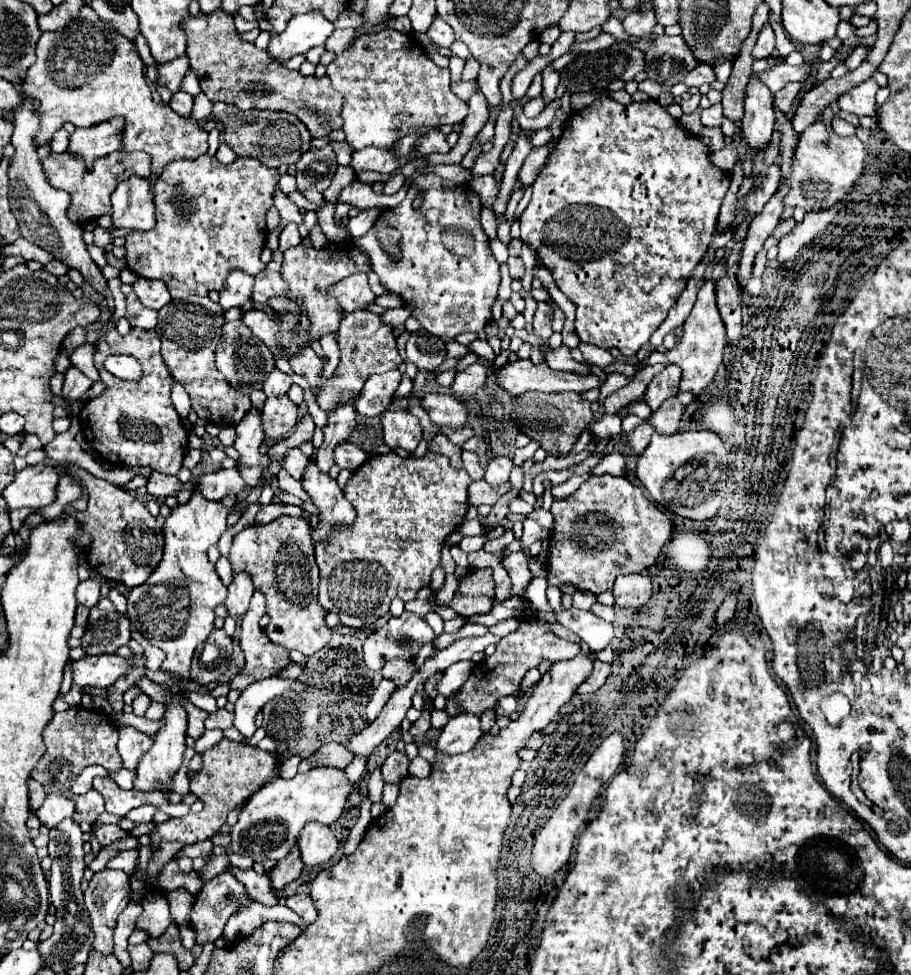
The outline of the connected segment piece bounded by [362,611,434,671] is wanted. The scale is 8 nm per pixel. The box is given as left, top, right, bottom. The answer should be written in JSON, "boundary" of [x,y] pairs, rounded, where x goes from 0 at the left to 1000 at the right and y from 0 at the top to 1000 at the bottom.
{"boundary":[[[443,627],[439,633],[430,633],[422,643],[406,649],[397,662],[400,682],[406,688],[417,688],[428,676],[452,678],[452,672],[465,662],[474,659],[476,647],[472,641],[454,631]]]}

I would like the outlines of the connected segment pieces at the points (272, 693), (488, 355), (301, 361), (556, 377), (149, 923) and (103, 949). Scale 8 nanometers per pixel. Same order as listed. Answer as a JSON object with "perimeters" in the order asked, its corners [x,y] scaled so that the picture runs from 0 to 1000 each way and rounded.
{"perimeters":[[[[296,694],[290,698],[281,698],[272,703],[261,719],[257,721],[257,746],[266,752],[266,756],[277,756],[281,750],[279,735],[281,731],[301,717],[303,713],[310,713],[314,709],[325,709],[326,711],[340,709],[344,705],[325,696],[310,696],[310,694]]],[[[523,348],[516,354],[514,354],[514,358],[519,362],[521,361],[524,365],[530,366],[538,370],[541,370],[544,365],[533,349]]],[[[338,356],[334,358],[334,362],[329,362],[329,366],[323,366],[318,368],[318,376],[325,385],[332,385],[336,387],[336,391],[340,393],[342,401],[345,401],[345,409],[349,405],[349,395],[351,395],[351,385],[353,385],[353,368]]],[[[582,368],[564,370],[551,378],[540,378],[544,387],[544,395],[560,405],[573,405],[580,401],[593,403],[641,403],[650,397],[659,397],[659,389],[654,385],[637,387],[632,383],[606,381],[599,372],[586,374]]],[[[165,914],[162,918],[158,918],[156,930],[158,930],[158,934],[149,945],[149,953],[160,955],[162,963],[176,961],[189,947],[182,920],[176,914]]],[[[108,893],[97,906],[92,926],[99,934],[99,951],[103,955],[101,971],[112,979],[121,979],[125,973],[123,957],[130,938],[141,928],[141,916],[143,899],[136,893]]]]}

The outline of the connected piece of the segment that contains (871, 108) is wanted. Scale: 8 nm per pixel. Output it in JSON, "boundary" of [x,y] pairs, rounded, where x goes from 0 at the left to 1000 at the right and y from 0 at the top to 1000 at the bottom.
{"boundary":[[[951,81],[948,85],[935,89],[933,93],[929,93],[922,102],[920,102],[920,110],[924,114],[937,116],[942,120],[946,118],[962,118],[962,106],[959,106],[959,97],[966,91],[966,87],[959,81]]]}

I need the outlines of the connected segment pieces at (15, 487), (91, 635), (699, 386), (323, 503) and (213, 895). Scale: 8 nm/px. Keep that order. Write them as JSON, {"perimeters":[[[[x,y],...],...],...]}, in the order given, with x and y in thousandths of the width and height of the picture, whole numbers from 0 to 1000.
{"perimeters":[[[[31,477],[18,487],[18,493],[4,502],[4,512],[11,522],[50,520],[61,514],[64,483],[57,477]]],[[[110,614],[105,623],[99,625],[99,639],[90,653],[90,664],[97,672],[114,672],[114,670],[127,670],[130,664],[138,662],[143,657],[143,637],[134,633],[121,614]]],[[[775,286],[773,292],[766,296],[766,307],[760,315],[760,321],[755,323],[753,331],[751,331],[751,346],[749,352],[735,360],[722,362],[718,360],[714,366],[708,369],[709,375],[721,372],[742,372],[749,378],[749,393],[746,393],[746,401],[760,401],[762,405],[766,405],[773,397],[777,397],[793,372],[795,366],[795,358],[797,358],[799,350],[797,350],[797,337],[795,337],[795,329],[788,321],[786,315],[786,290],[782,286]]],[[[342,469],[336,477],[336,483],[332,489],[332,499],[340,506],[342,514],[351,522],[351,528],[349,528],[351,538],[349,538],[349,543],[342,545],[342,553],[351,555],[351,553],[360,551],[360,547],[364,547],[367,538],[384,538],[389,534],[386,518],[380,514],[369,491],[364,491],[360,485],[351,483]]],[[[241,895],[224,906],[211,930],[211,951],[217,957],[215,967],[226,969],[237,965],[248,945],[272,924],[268,908],[255,895]]]]}

